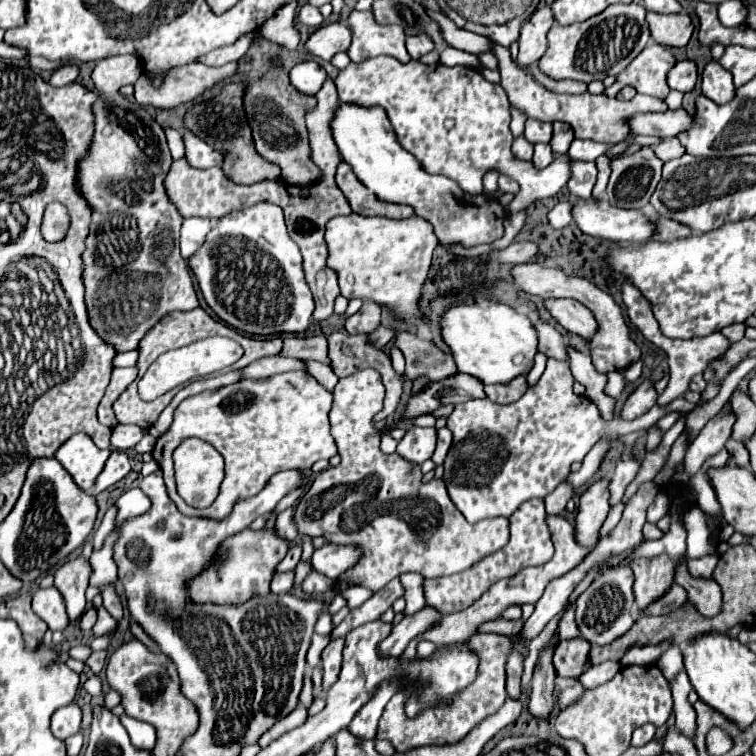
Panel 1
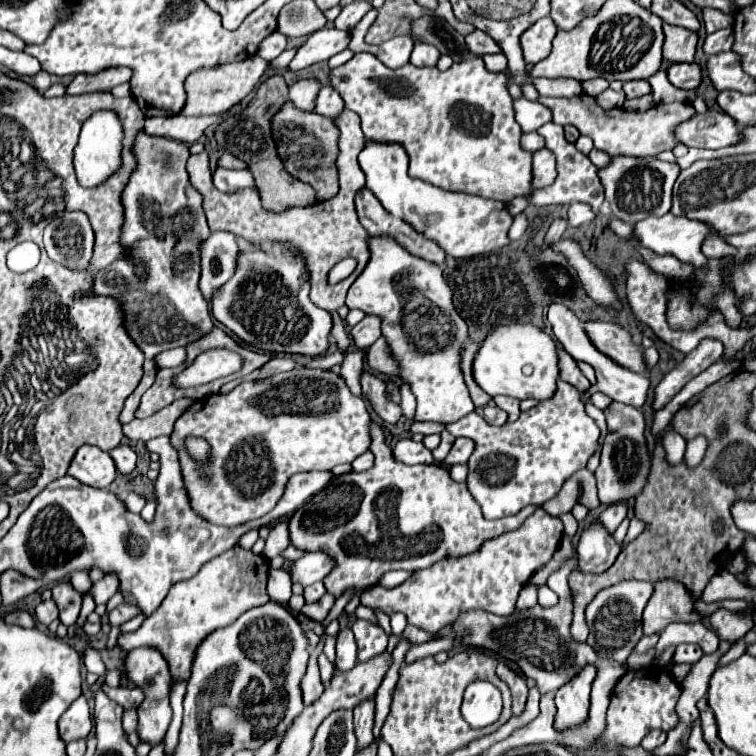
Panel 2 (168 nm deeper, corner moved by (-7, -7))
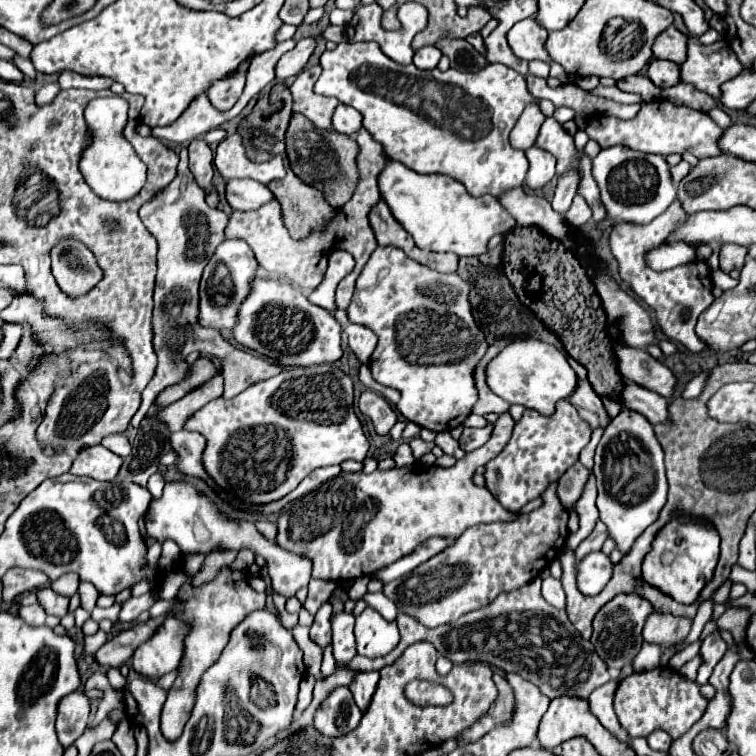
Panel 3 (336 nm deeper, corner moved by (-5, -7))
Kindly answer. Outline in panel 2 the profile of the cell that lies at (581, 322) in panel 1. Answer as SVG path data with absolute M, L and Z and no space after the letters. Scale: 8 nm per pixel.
M587 320L585 332L593 346L601 350L605 356L613 358L615 362L633 372L645 372L643 350L639 350L639 346L631 342L631 334L625 328L611 322Z

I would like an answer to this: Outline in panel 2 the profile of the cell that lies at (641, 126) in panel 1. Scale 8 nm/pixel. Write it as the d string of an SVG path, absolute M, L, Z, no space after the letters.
M707 110L705 114L697 114L693 116L693 120L677 126L677 142L685 144L687 148L709 148L709 150L717 150L717 148L725 148L731 144L739 142L739 128L735 124L733 118L729 118L723 112L715 112L715 110Z

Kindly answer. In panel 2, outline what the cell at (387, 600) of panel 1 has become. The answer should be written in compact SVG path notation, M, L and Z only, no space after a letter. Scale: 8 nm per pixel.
M537 508L521 528L485 542L473 554L445 558L427 570L417 570L401 586L389 590L383 586L373 586L365 590L361 594L361 604L381 610L387 616L393 612L403 612L411 626L423 628L431 634L435 634L445 624L455 622L463 612L475 610L473 606L485 606L481 610L493 612L497 616L509 616L515 612L515 600L531 574L553 558L561 536L561 520L549 516L543 508Z

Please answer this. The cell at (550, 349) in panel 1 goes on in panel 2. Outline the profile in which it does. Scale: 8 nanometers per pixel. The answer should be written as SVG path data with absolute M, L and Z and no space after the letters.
M557 344L557 356L559 356L559 376L561 376L561 380L573 384L579 392L587 390L591 386L589 380L583 376L577 362L561 348L561 344Z

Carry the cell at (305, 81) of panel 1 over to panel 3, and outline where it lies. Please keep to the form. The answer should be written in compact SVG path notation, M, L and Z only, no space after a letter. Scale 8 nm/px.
M339 104L333 114L333 128L339 134L355 136L355 132L359 132L359 128L363 128L363 116L359 116L359 112L355 112L355 108Z

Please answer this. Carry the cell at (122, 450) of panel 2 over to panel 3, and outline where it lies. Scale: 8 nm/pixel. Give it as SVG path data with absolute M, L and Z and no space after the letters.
M109 434L109 436L105 436L105 438L101 440L101 444L103 444L105 448L109 448L111 452L123 456L123 458L131 452L131 444L129 444L129 440L127 440L123 434Z

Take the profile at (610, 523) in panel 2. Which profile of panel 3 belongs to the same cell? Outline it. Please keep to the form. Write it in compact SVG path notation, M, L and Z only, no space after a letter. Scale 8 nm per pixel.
M597 522L595 530L575 548L575 566L583 560L583 556L587 556L591 552L599 552L605 538L607 538L607 526L603 522Z

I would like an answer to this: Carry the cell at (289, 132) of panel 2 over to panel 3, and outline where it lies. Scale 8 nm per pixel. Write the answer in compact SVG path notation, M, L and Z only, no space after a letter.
M293 114L289 130L287 130L287 156L291 162L293 172L309 186L317 186L325 200L333 208L341 208L351 200L357 182L359 182L359 168L355 164L355 154L359 154L359 146L353 138L337 134L337 132L323 132L321 128L315 128L307 118Z

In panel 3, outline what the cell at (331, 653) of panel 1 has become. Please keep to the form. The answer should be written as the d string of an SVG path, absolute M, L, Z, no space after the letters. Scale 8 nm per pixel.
M337 614L331 620L333 628L333 656L337 662L351 662L353 656L357 654L355 650L355 636L353 636L353 624L355 618L353 614Z

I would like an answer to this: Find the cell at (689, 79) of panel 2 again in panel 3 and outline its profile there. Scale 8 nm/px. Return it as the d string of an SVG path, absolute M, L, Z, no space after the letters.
M651 60L647 76L657 88L671 88L679 82L679 68L669 60Z

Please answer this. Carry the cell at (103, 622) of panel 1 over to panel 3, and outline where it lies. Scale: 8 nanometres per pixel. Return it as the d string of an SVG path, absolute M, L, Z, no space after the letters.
M101 629L92 636L84 636L83 656L92 656L107 640L108 634Z

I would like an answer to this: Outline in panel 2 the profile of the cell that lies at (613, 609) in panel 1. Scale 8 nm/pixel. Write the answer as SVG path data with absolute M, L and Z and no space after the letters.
M627 580L621 584L615 584L613 588L601 590L589 608L585 610L587 624L589 624L589 638L587 644L593 646L593 650L605 658L605 660L615 660L625 664L633 646L639 642L643 636L643 626L641 626L641 614L647 604L647 600L653 594L653 584L643 582L643 580Z

